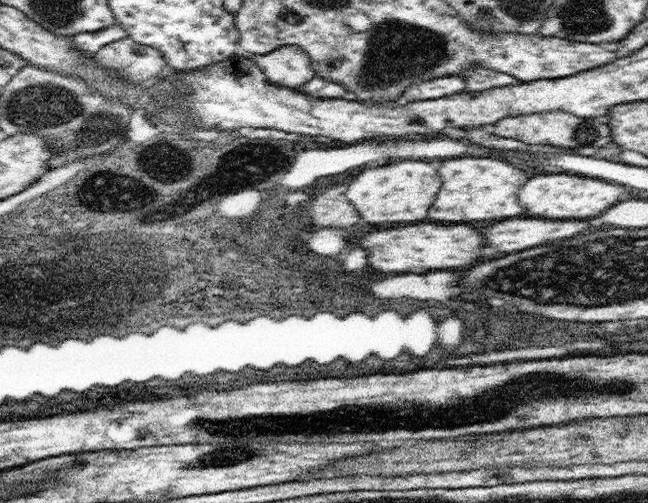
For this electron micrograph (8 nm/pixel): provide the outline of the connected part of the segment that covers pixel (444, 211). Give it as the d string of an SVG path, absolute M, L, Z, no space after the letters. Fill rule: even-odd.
M448 158L440 162L438 174L442 178L442 188L428 210L430 220L480 222L512 218L522 212L522 206L518 204L518 190L524 186L528 176L508 162L494 158Z

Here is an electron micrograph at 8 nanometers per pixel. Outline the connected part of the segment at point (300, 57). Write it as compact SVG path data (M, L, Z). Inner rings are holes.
M282 46L266 54L245 54L245 57L260 66L267 82L276 86L296 88L316 76L310 56L298 46Z

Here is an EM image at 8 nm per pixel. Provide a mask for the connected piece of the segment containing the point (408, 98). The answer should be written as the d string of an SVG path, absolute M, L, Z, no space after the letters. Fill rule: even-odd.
M450 74L450 76L442 76L442 78L432 78L420 84L412 84L404 90L404 94L394 98L394 103L404 106L408 102L433 100L464 92L466 88L466 79L462 75Z

